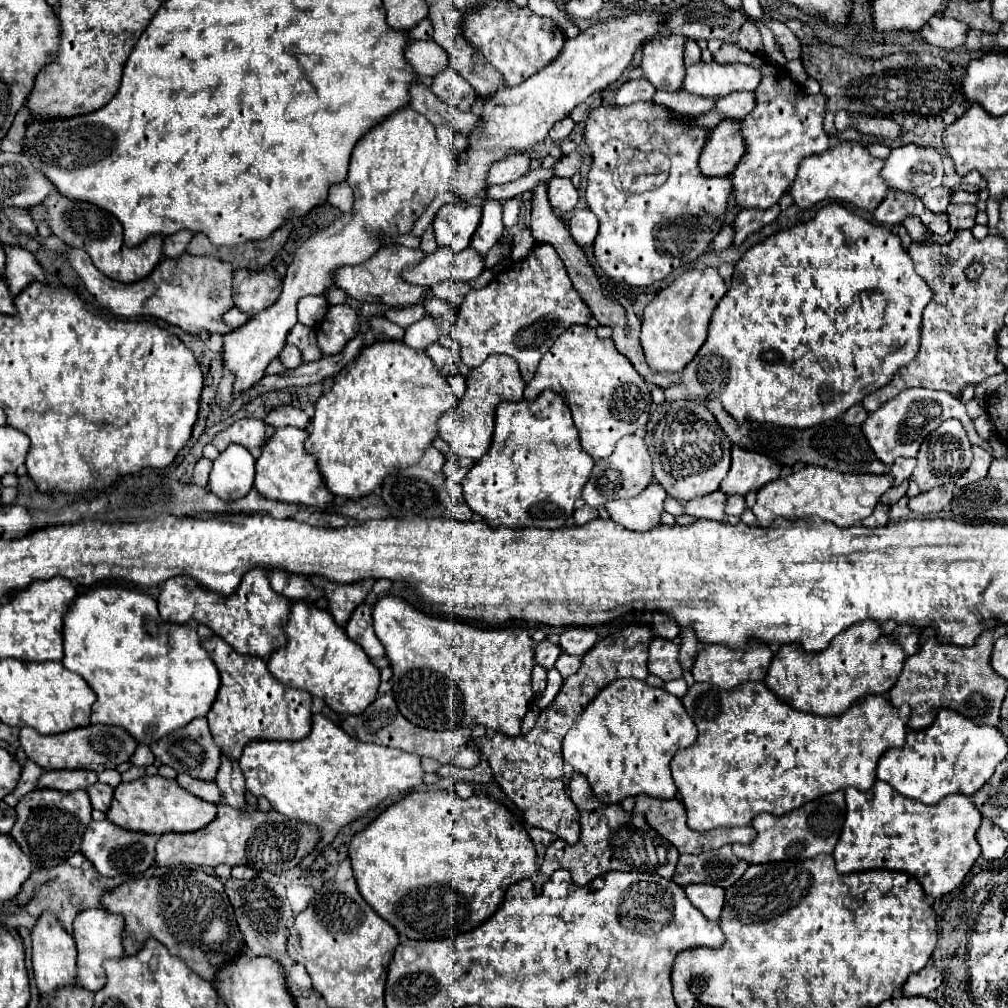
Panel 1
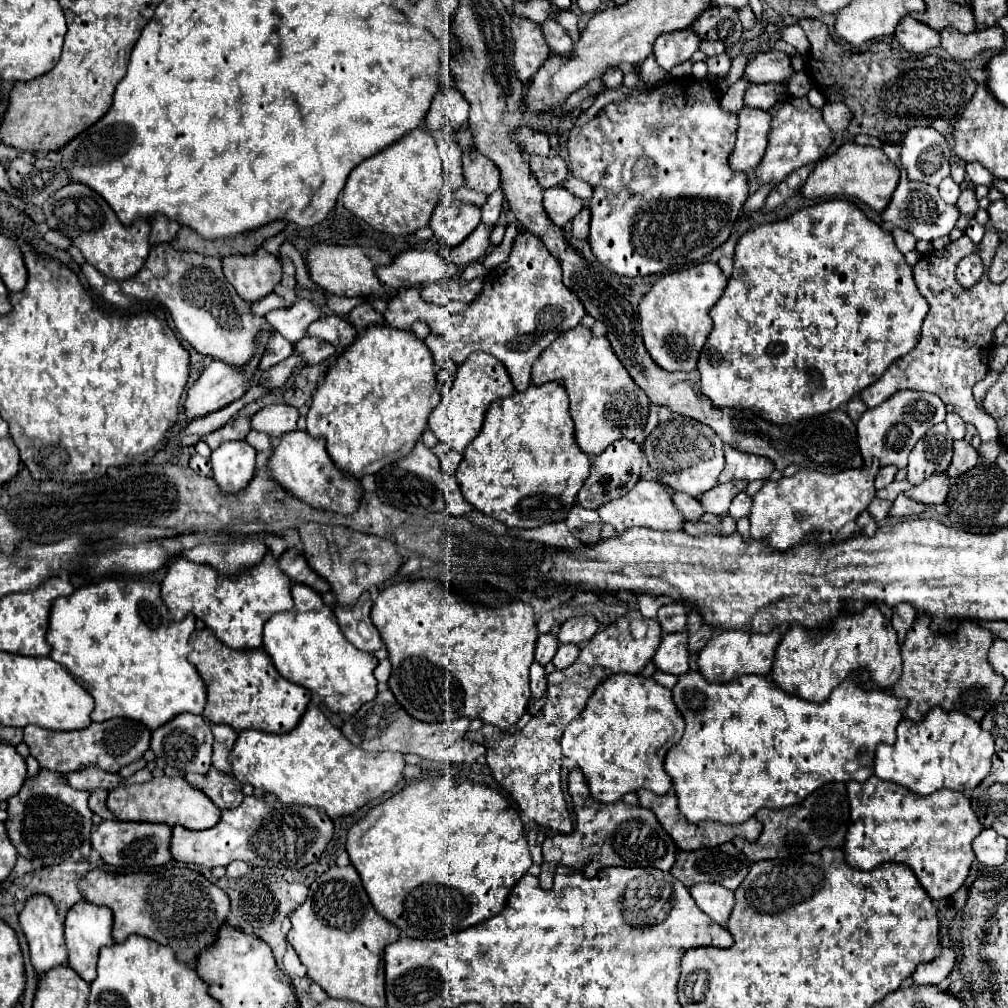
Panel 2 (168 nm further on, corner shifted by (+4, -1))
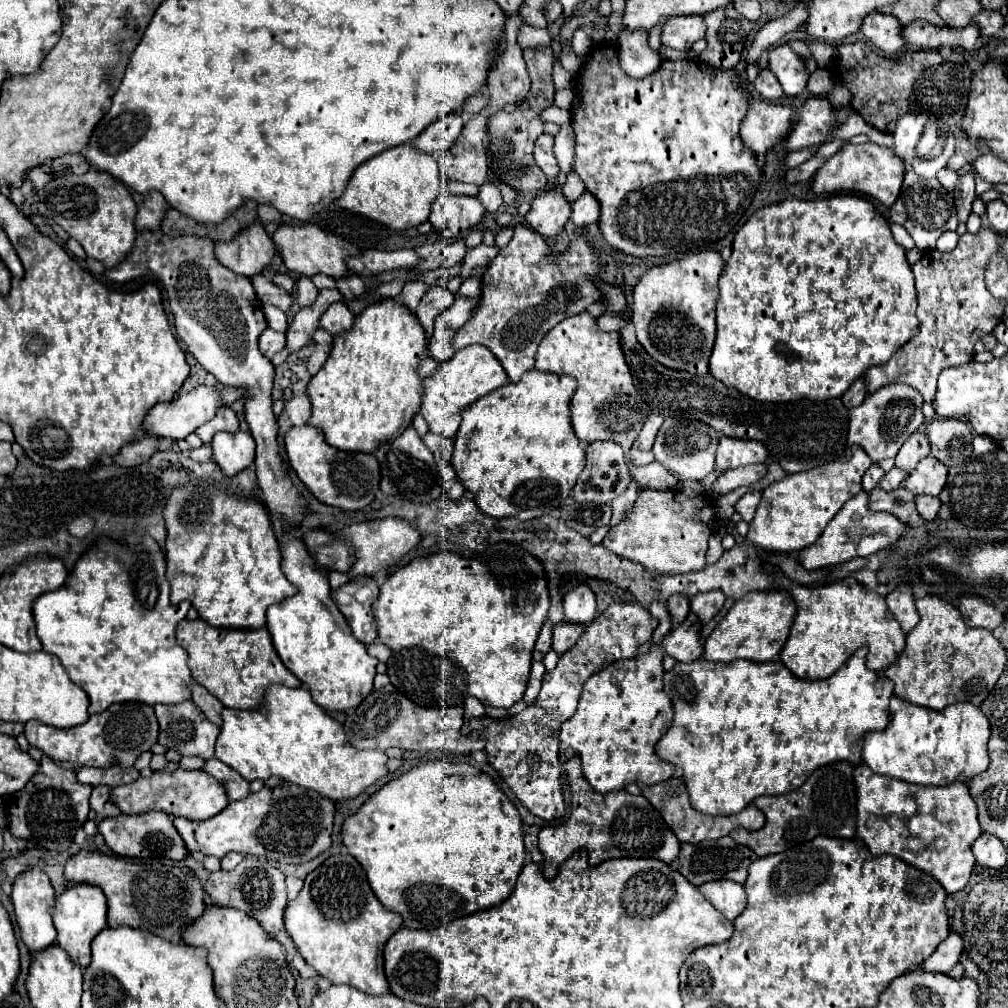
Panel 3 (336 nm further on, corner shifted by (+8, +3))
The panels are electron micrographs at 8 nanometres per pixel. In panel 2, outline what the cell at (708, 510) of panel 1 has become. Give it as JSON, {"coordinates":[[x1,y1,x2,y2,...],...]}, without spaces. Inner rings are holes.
{"coordinates":[[717,484,709,492,705,492,699,502,703,506,703,512,725,516,729,510,729,504,737,492,743,492,747,484]]}

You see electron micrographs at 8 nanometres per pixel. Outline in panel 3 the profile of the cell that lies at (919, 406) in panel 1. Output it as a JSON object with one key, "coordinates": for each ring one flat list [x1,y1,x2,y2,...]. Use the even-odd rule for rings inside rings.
{"coordinates":[[893,384,893,386,885,386,879,388,873,394,867,394,867,398,863,400,861,406,851,408,849,411,849,427,847,434,847,448,845,457,851,458,851,447,861,446,867,456,873,462,879,462,883,458,895,458,901,444,919,430,919,426,923,424,925,416,921,412,921,394,905,384]]}

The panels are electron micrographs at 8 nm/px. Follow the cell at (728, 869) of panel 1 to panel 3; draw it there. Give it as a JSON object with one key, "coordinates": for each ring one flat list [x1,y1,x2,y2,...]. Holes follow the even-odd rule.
{"coordinates":[[725,836,725,838,719,838,719,840,705,840,705,842,699,842,699,844,681,844,681,852,671,866,677,872,681,872,695,886,701,886,709,880,723,880,723,878,745,884,747,868,753,860,757,860,757,854,751,848,741,846,735,840,731,840,729,836]]}

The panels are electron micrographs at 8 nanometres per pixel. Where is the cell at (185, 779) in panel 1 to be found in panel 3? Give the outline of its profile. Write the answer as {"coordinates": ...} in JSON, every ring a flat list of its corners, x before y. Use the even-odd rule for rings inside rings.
{"coordinates":[[211,758,205,768,203,768,207,774,213,774,213,778,217,778,225,790,227,790,227,796,231,800,239,800,239,798,247,798,251,794,251,788,249,788,249,780,243,780,243,776,239,772,235,772,233,768,229,768,227,764,219,762,217,758]]}

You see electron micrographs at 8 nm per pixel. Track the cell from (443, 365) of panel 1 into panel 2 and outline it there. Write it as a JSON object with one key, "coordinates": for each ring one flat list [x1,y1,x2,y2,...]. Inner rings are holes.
{"coordinates":[[429,334,429,336,425,338,425,344,427,344,427,348,431,350,437,368,443,368,445,360,449,358,449,354,447,354,447,350,445,350,445,342,443,342,443,338,441,338,441,336,433,336,433,334]]}

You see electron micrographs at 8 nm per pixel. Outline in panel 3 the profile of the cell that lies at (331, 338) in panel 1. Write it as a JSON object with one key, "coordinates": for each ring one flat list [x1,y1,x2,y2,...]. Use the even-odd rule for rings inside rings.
{"coordinates":[[343,302,331,304,325,314,319,318,319,326,325,328,329,334,339,334,345,332,353,324,353,314]]}

